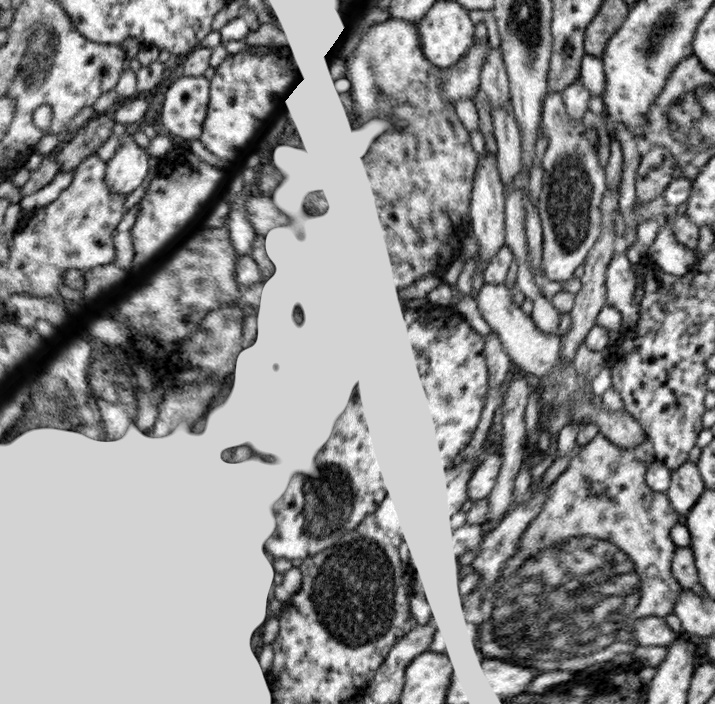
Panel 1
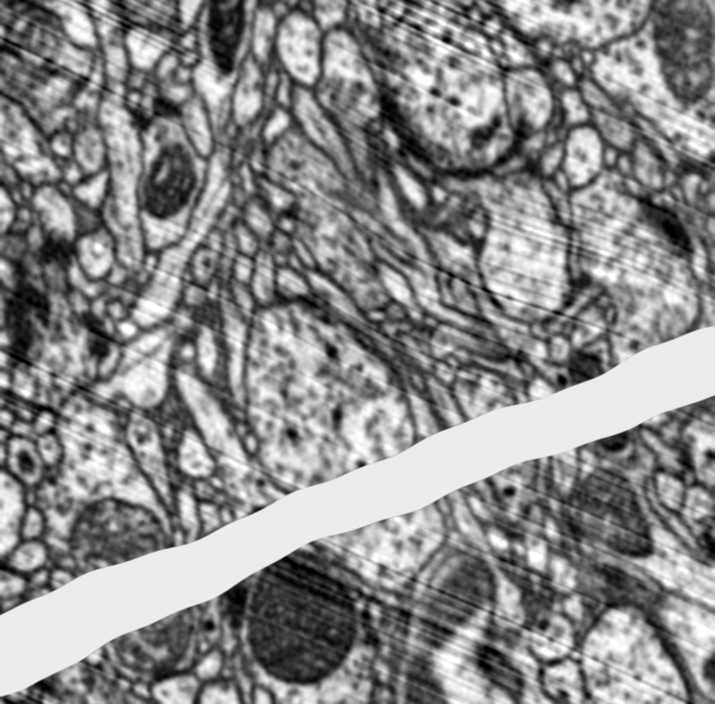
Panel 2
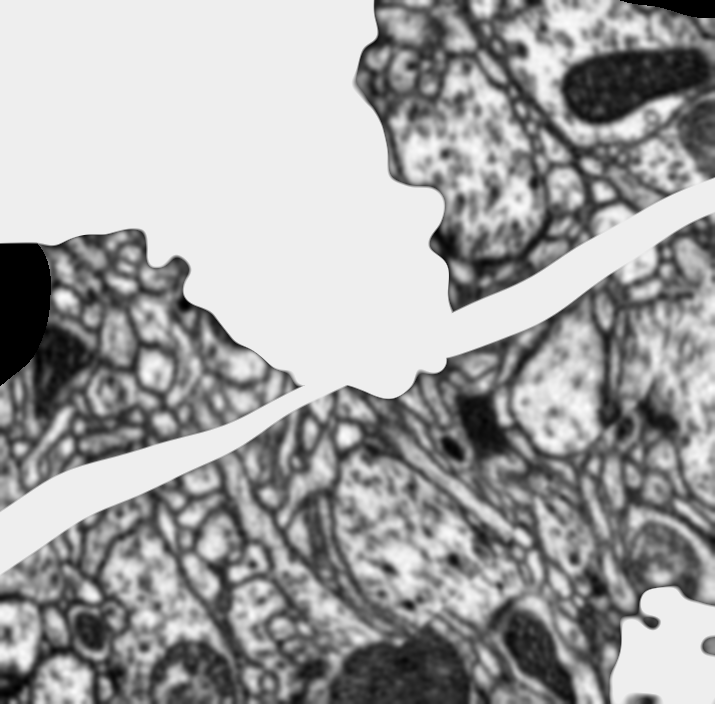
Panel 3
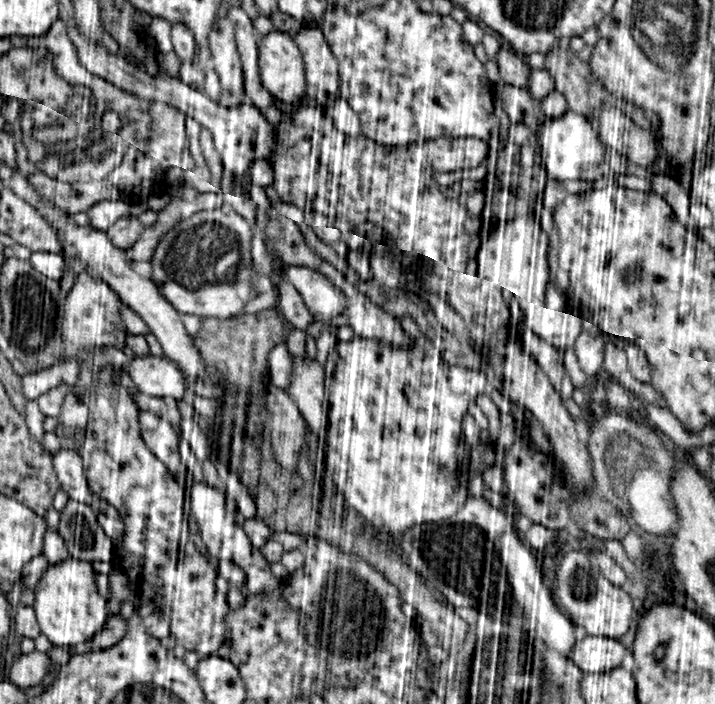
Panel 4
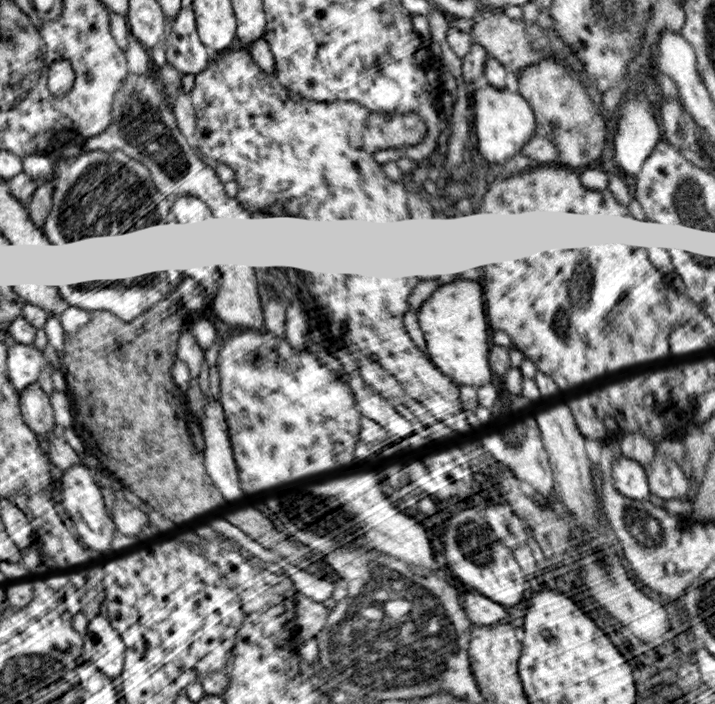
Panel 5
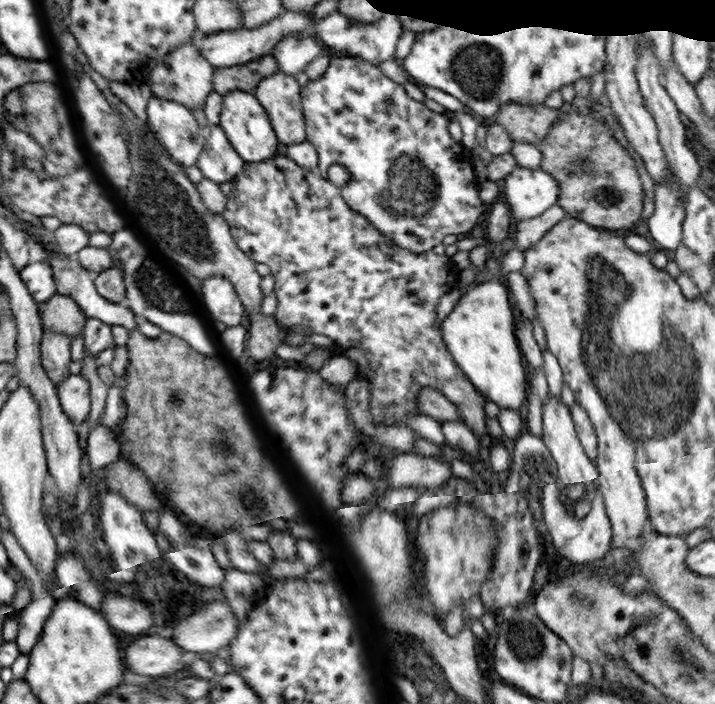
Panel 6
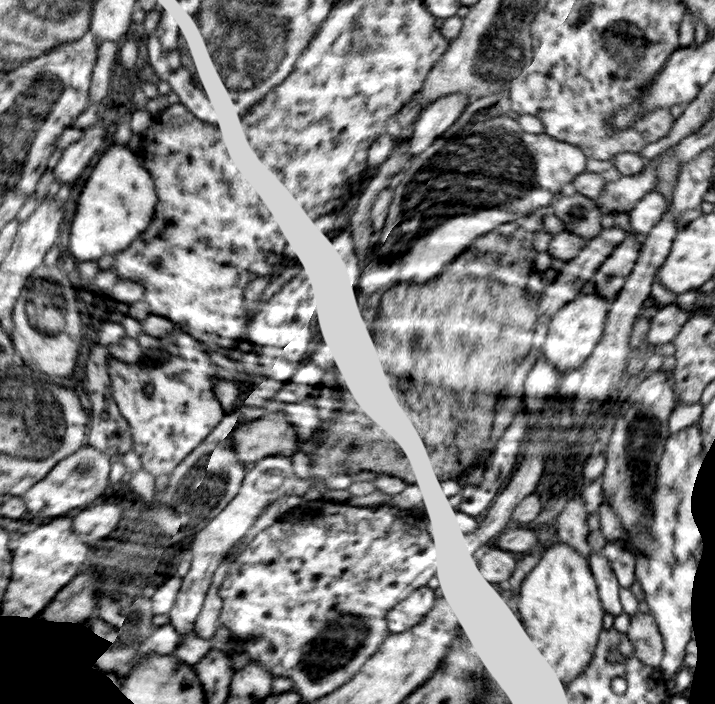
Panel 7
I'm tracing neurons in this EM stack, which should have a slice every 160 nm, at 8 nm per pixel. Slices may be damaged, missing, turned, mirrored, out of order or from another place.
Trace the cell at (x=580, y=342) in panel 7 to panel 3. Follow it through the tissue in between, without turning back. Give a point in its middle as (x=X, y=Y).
(x=202, y=478)

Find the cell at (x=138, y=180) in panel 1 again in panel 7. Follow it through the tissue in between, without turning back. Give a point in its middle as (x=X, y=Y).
(x=110, y=16)

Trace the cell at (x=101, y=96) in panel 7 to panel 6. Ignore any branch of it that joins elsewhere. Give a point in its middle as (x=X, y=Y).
(x=531, y=231)

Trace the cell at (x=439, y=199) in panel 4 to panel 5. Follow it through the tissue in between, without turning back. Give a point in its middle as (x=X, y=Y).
(x=304, y=163)

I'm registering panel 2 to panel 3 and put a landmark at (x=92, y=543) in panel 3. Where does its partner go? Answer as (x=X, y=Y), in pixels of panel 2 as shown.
(x=28, y=379)

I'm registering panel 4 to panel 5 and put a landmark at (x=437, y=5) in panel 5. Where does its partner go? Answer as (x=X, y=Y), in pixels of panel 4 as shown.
(x=498, y=35)

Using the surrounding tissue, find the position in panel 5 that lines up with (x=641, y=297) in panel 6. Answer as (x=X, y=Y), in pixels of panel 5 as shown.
(x=602, y=262)

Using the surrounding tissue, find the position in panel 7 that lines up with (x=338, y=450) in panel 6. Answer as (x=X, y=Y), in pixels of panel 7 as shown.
(x=237, y=343)

